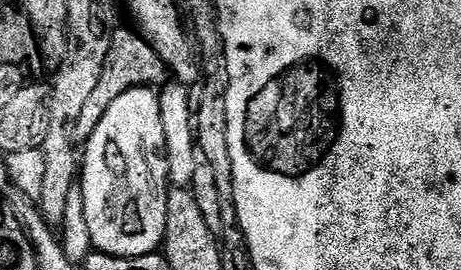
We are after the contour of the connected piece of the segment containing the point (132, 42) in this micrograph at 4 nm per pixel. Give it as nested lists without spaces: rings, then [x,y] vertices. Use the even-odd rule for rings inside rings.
[[[118,25],[114,28],[106,64],[100,73],[100,81],[96,85],[92,97],[88,97],[88,105],[84,105],[84,109],[80,113],[80,121],[76,121],[75,144],[84,145],[88,142],[96,125],[100,125],[100,117],[104,117],[104,113],[108,113],[108,105],[112,105],[112,101],[116,101],[116,97],[125,94],[132,87],[162,85],[167,82],[168,68],[164,60],[156,53],[156,49],[152,49],[152,45],[148,45],[148,41],[144,41],[144,37],[137,31],[129,26],[126,26],[127,28],[122,26]]]

